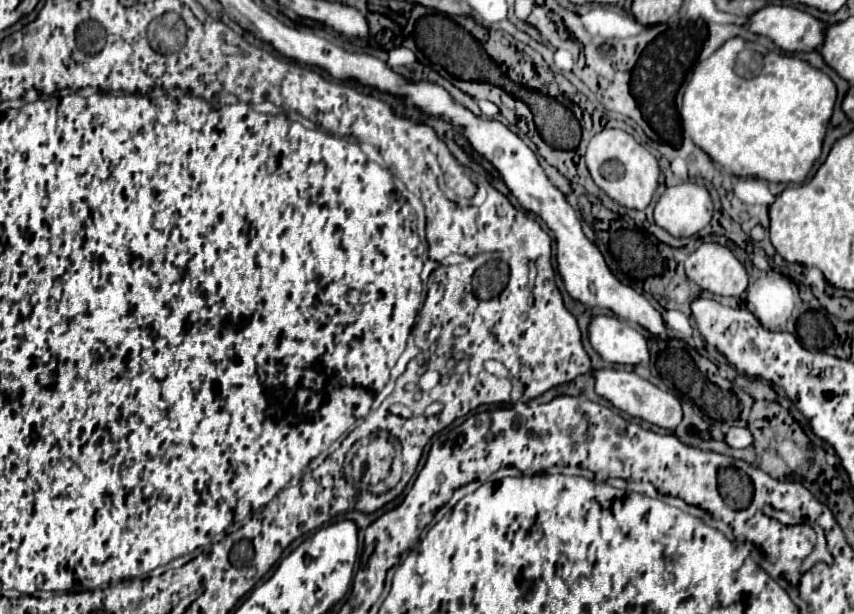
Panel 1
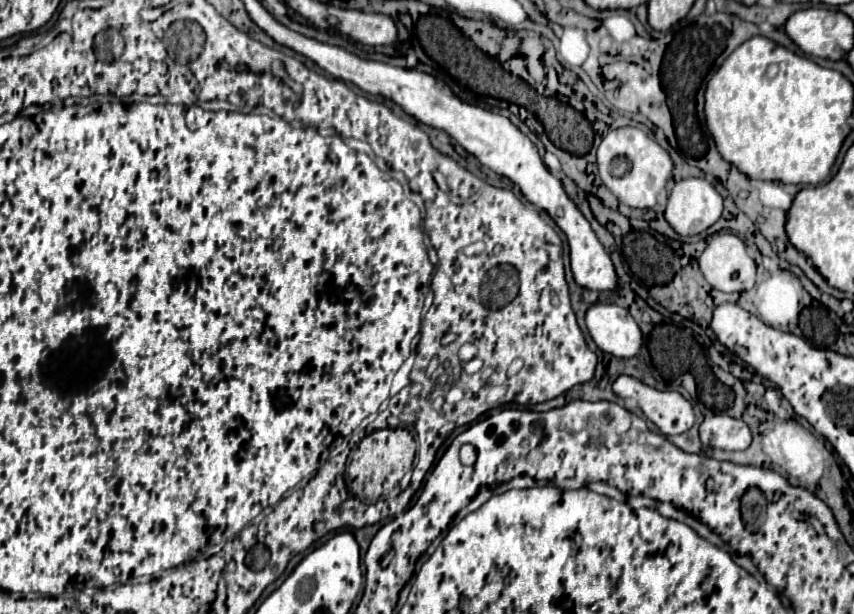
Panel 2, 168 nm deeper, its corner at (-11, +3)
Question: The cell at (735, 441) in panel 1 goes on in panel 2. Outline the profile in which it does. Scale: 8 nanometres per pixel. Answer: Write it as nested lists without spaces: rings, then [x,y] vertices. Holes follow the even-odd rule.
[[[724,413],[706,415],[698,431],[702,445],[724,451],[744,451],[752,441],[748,425],[742,419]]]

